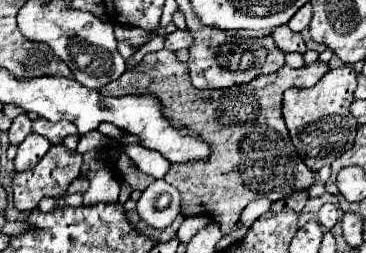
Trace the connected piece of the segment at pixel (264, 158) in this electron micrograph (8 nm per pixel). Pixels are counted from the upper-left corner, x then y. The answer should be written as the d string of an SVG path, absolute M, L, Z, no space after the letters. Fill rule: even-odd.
M160 49L156 53L144 55L144 59L138 65L132 65L124 71L122 77L108 83L102 91L112 95L128 95L128 93L152 93L156 95L164 105L164 115L172 121L172 125L188 127L190 131L200 133L210 145L212 145L212 157L208 161L188 163L188 165L170 165L170 171L166 175L166 183L176 187L180 191L180 209L182 215L204 215L204 217L220 217L222 233L228 235L236 221L240 219L242 209L256 199L266 197L268 201L284 199L296 191L308 191L316 179L314 173L304 165L304 161L298 157L288 129L282 119L282 93L290 87L312 87L316 85L324 73L328 71L326 63L312 63L310 67L292 69L284 65L278 73L262 75L256 81L248 85L234 85L232 89L194 89L194 85L188 81L190 71L186 63L180 63L176 55L168 49Z

